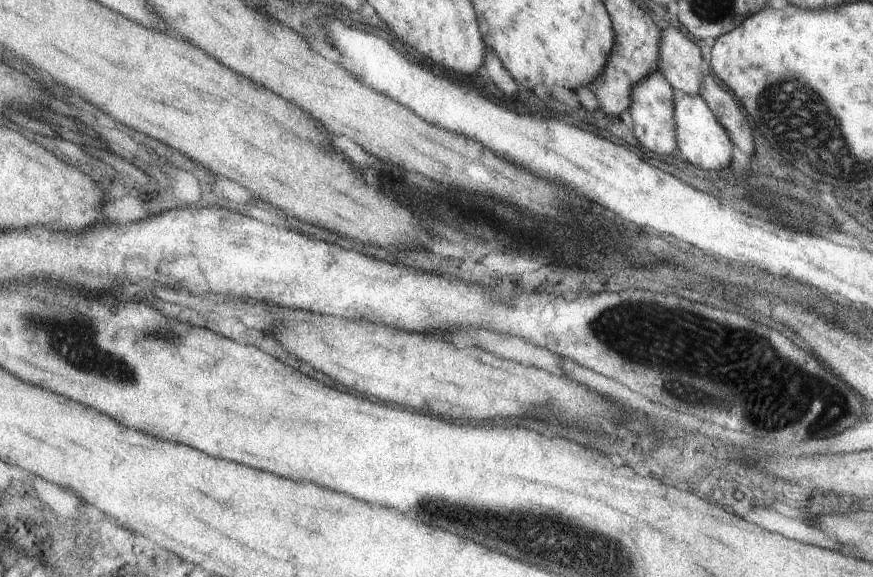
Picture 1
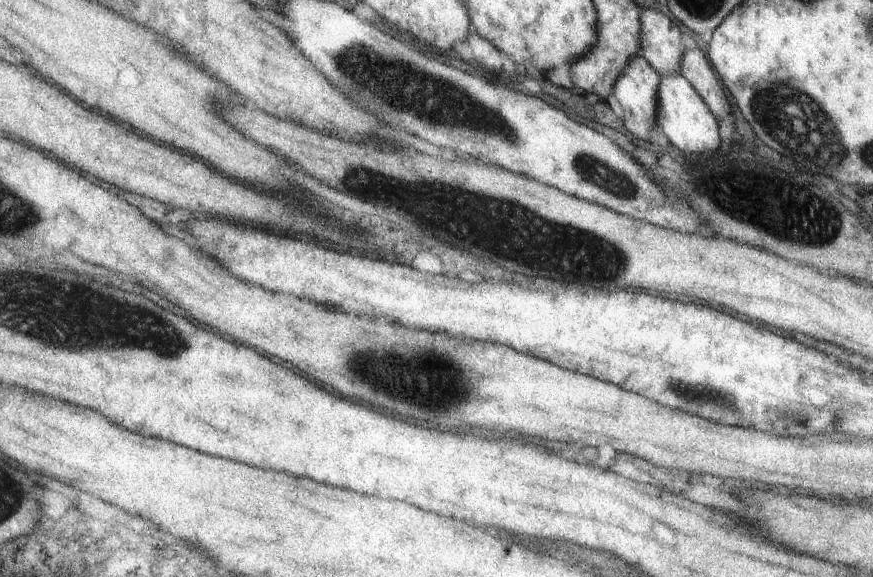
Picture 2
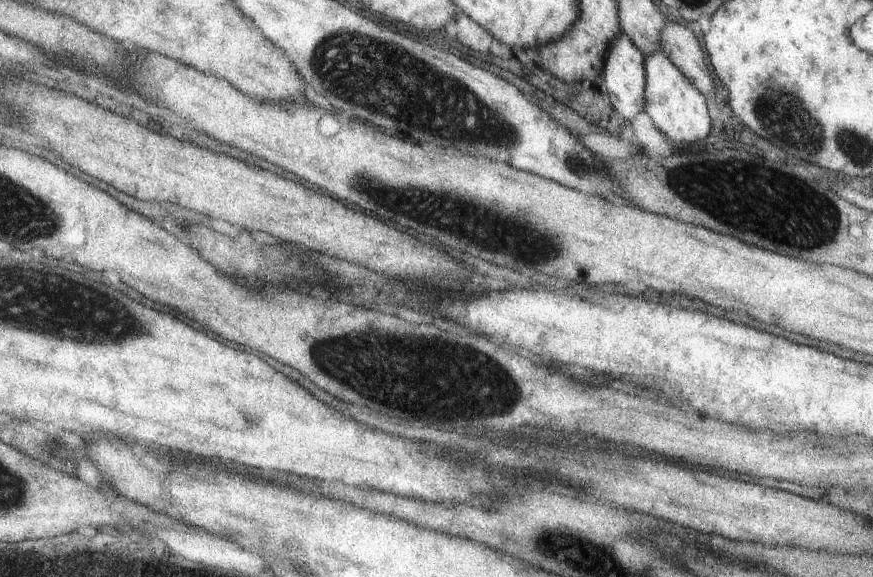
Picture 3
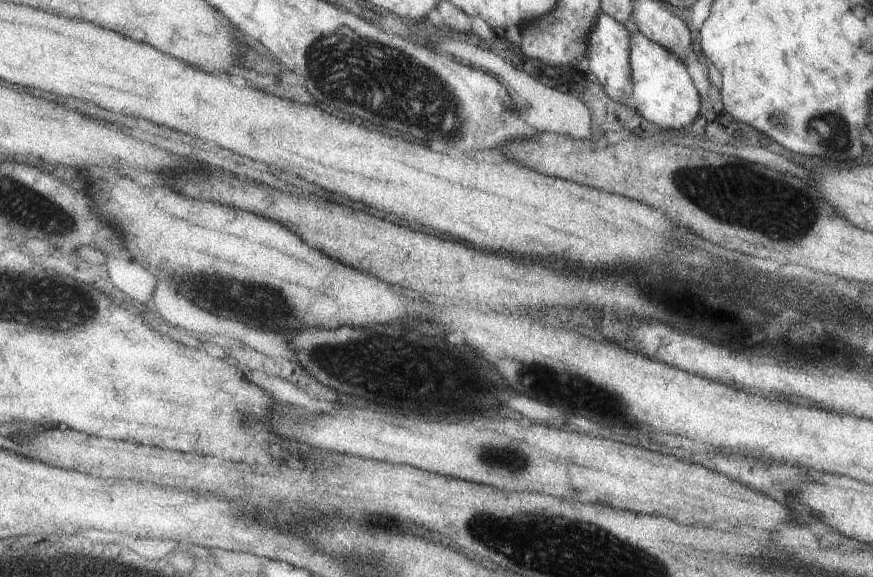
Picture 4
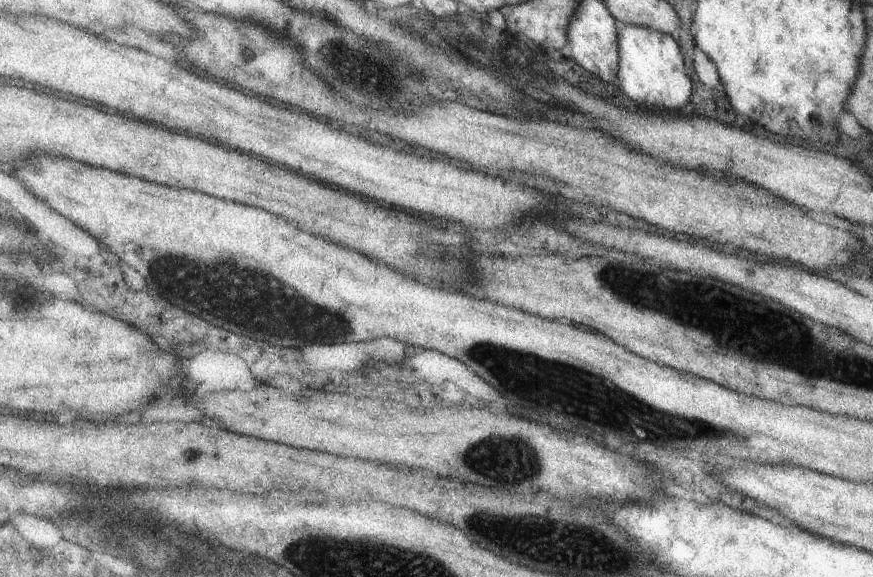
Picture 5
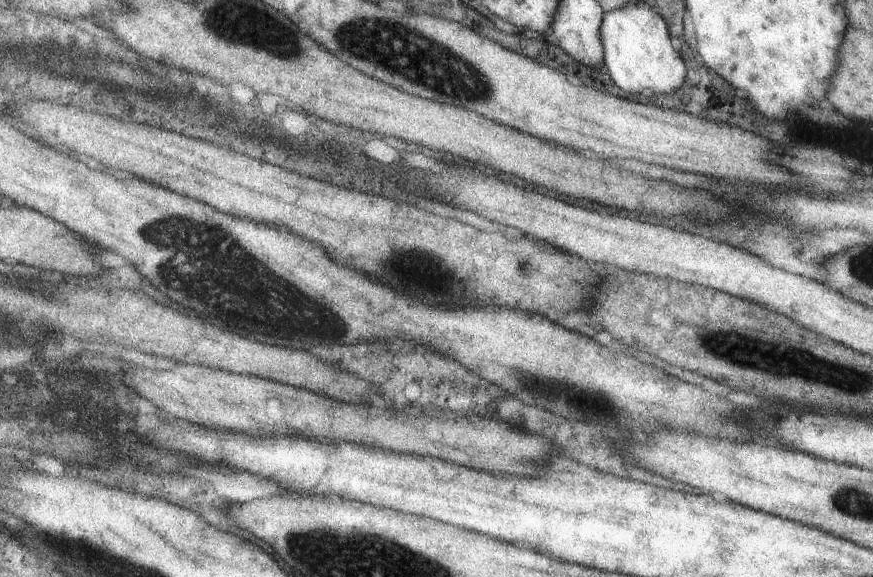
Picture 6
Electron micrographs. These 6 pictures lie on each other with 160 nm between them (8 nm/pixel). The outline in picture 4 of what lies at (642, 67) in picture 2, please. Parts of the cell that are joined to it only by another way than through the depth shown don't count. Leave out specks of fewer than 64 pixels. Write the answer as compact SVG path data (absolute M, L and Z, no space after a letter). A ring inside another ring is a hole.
M600 12L596 23L588 33L586 58L588 67L601 85L603 92L614 101L623 102L625 96L632 94L632 80L629 64L630 34L628 30L607 14Z

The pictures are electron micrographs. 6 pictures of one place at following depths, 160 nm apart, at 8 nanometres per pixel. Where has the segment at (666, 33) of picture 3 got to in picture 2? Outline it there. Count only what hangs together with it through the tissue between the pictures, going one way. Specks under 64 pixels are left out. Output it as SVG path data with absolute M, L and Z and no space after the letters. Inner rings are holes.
M696 47L686 50L680 60L679 73L693 86L719 123L733 123L723 86L717 80L713 67Z

